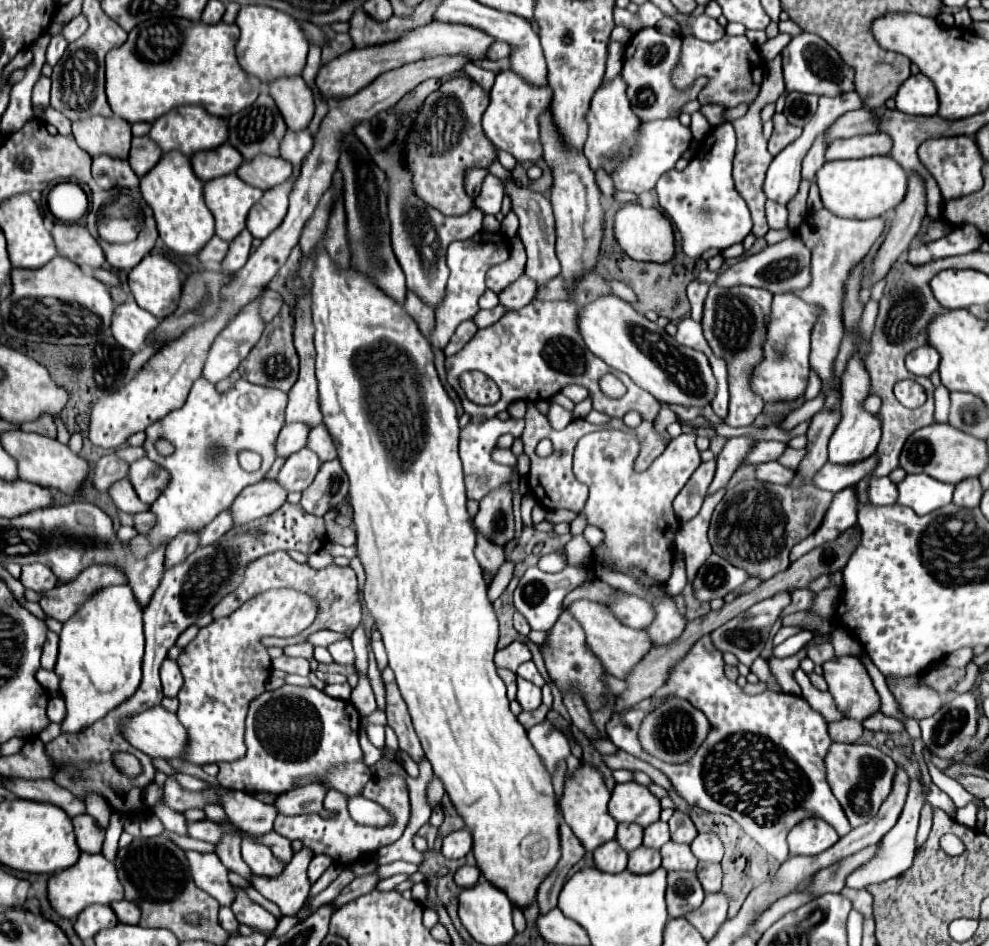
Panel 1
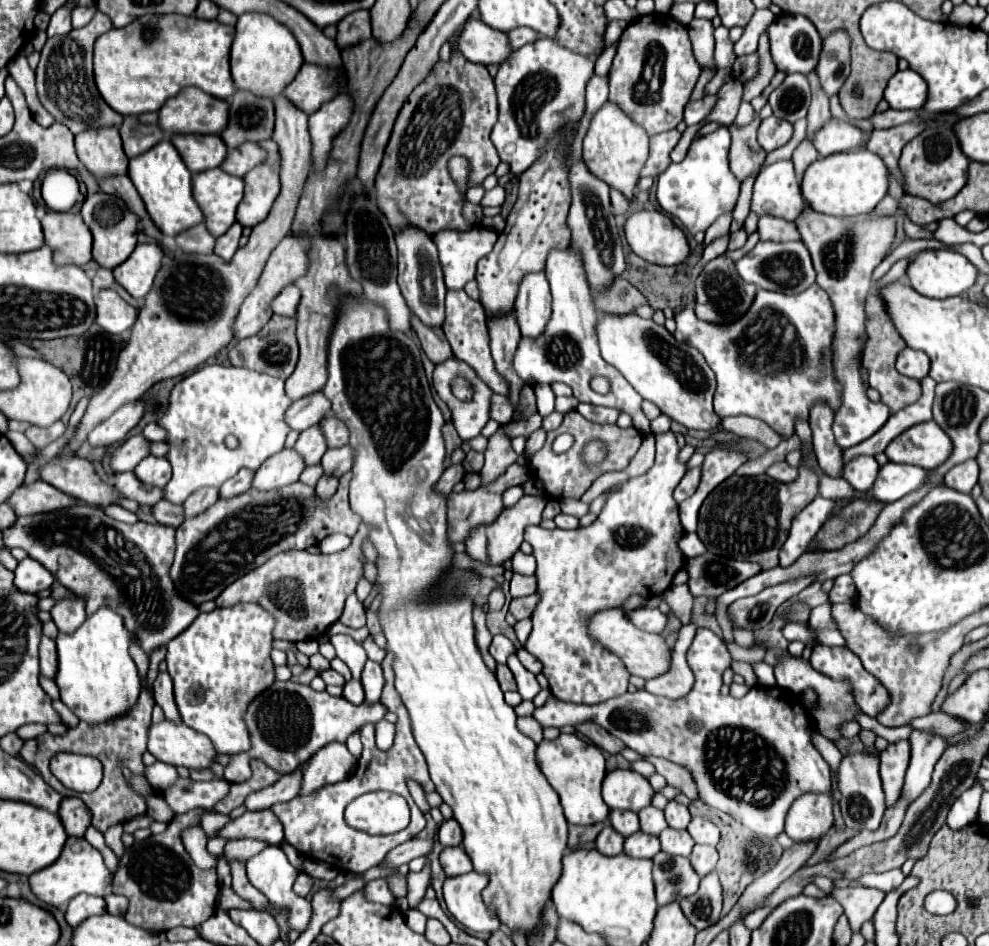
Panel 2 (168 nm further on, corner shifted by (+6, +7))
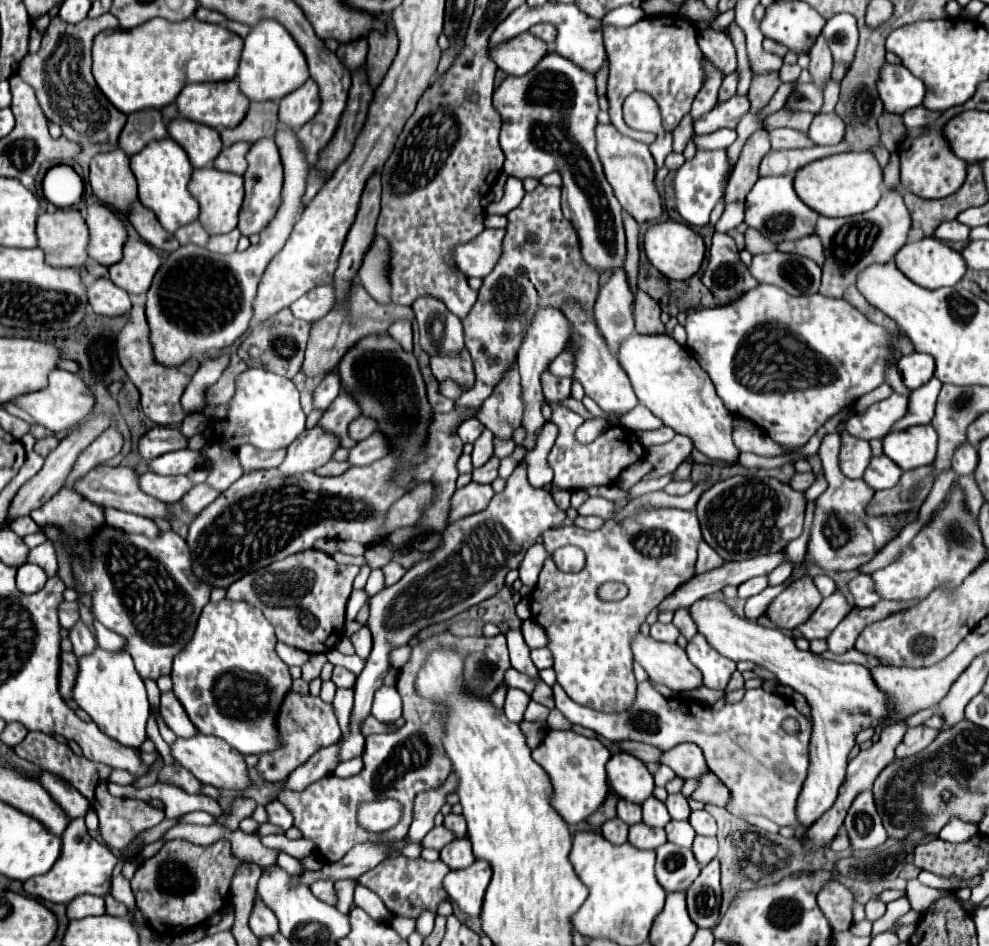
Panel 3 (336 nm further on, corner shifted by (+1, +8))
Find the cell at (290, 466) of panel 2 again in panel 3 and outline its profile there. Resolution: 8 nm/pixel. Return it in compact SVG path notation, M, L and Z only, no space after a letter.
M315 425L313 429L303 431L289 447L287 457L279 465L283 475L303 473L303 471L315 471L327 461L331 461L333 453L341 447L337 435L321 429Z

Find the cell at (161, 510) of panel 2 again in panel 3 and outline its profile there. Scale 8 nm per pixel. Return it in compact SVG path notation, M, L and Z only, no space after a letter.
M199 483L199 485L195 485L195 487L183 497L183 507L185 507L187 511L191 511L191 513L197 515L197 513L203 511L209 503L213 503L219 495L221 495L221 491L209 487L207 483Z

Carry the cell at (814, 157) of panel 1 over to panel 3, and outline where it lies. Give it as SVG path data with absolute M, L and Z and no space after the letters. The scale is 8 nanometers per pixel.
M823 35L817 37L815 45L811 47L811 63L809 63L809 73L813 75L813 83L823 87L825 79L831 75L833 67L833 57L827 47L827 39Z

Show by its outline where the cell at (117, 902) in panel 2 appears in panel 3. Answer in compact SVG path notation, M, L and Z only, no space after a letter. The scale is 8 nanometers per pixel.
M105 895L105 903L107 903L107 915L113 915L113 917L127 917L127 907L113 899L111 895Z

